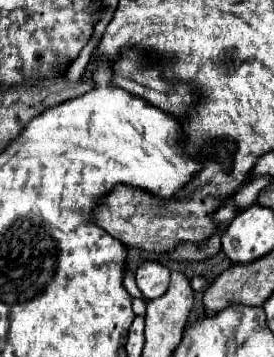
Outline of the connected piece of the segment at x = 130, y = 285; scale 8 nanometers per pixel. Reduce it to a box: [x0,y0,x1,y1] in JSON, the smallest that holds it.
[123,268,146,301]

